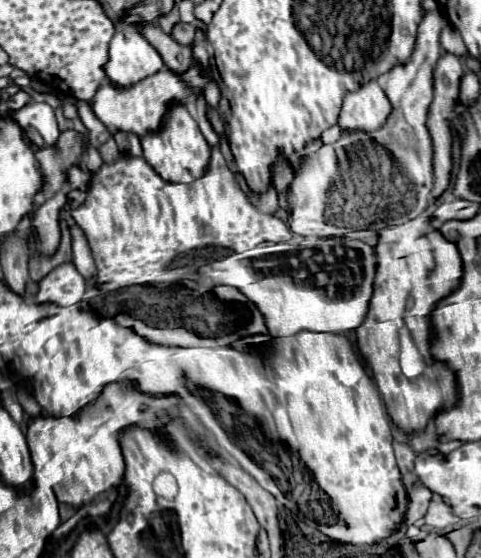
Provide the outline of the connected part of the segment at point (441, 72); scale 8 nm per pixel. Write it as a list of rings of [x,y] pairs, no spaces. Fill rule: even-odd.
[[[444,52],[438,58],[438,64],[434,68],[434,100],[430,104],[430,114],[428,114],[428,130],[434,142],[434,198],[438,198],[450,182],[450,170],[452,170],[452,132],[450,132],[450,114],[452,114],[452,106],[458,98],[458,88],[460,88],[460,78],[462,78],[462,62],[458,56]]]

